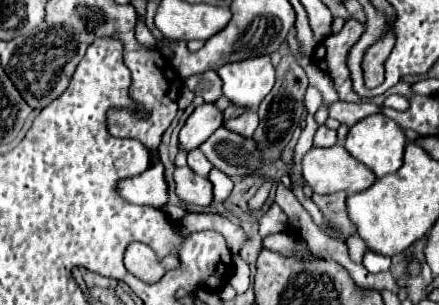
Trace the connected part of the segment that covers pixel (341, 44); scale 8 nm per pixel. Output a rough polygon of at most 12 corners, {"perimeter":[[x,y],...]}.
{"perimeter":[[347,19],[325,37],[313,63],[329,73],[341,101],[361,101],[351,89],[347,51],[361,37],[363,23]]}

